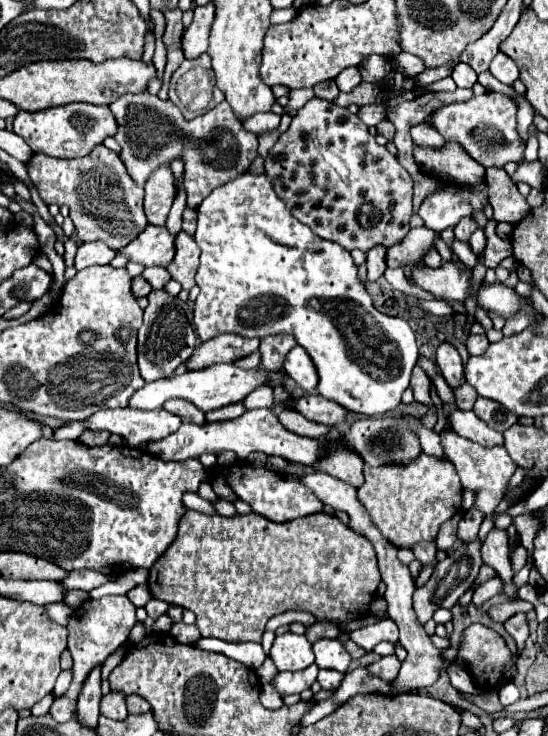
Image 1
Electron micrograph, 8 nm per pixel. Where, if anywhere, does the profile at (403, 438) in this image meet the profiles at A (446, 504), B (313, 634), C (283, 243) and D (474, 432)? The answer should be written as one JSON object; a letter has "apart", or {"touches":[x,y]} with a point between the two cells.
{"A":{"touches":[392,462]},"B":"apart","C":{"touches":[374,415]},"D":"apart"}

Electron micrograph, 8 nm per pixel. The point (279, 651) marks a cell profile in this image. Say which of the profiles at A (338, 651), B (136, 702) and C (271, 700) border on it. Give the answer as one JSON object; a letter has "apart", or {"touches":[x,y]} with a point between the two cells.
{"A":{"touches":[313,652]},"B":"apart","C":"apart"}

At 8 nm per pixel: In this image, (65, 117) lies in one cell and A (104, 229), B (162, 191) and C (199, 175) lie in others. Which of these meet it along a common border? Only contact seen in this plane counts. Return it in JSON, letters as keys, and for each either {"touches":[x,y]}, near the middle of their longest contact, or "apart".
{"A":{"touches":[67,157]},"B":"apart","C":{"touches":[114,118]}}

